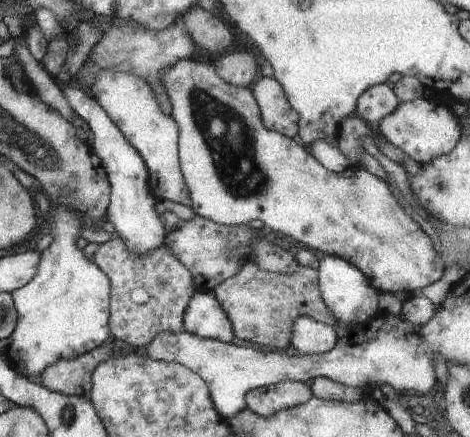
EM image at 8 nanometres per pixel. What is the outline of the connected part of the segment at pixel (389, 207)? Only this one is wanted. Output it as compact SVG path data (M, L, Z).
M183 58L170 68L167 68L160 75L160 82L166 89L167 97L172 105L172 112L170 115L178 125L178 156L185 183L190 189L190 207L195 214L224 226L248 224L253 219L260 219L264 222L265 231L274 230L277 233L284 233L295 239L295 241L303 243L303 245L309 247L311 251L315 249L315 251L326 253L327 256L340 256L345 261L357 266L357 269L363 273L367 281L372 284L378 292L389 292L393 295L397 292L416 294L423 287L427 287L427 285L431 285L431 283L435 283L435 281L440 281L439 279L441 279L444 272L442 256L435 251L431 239L421 230L419 224L401 208L401 205L396 201L387 182L377 178L377 176L367 171L364 167L361 167L361 165L351 166L339 173L333 173L325 169L325 167L313 157L313 154L308 148L302 147L299 143L295 142L293 138L287 137L275 130L270 130L267 126L264 126L259 106L257 105L256 99L253 97L252 91L249 88L233 85L223 78L220 78L212 61Z

